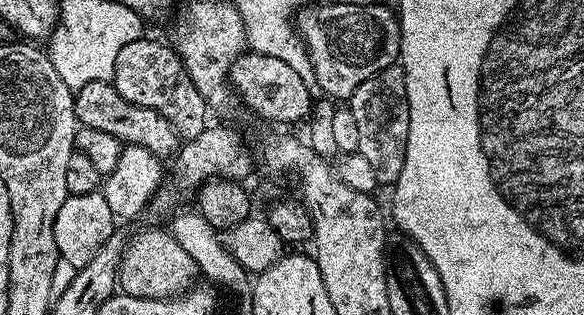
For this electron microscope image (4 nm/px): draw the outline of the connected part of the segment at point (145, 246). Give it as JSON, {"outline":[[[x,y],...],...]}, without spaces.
{"outline":[[[168,229],[141,230],[121,251],[121,263],[117,270],[117,283],[120,293],[144,298],[175,298],[179,292],[192,287],[198,281],[199,271],[195,260],[183,252]]]}

